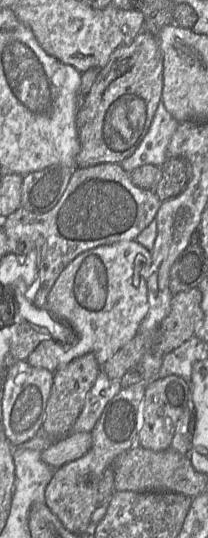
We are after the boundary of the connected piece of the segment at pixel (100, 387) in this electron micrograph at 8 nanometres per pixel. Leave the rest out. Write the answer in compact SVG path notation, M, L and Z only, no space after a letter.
M101 369L96 381L87 394L84 407L70 433L92 432L108 402L110 402L121 389L120 381L110 379Z

